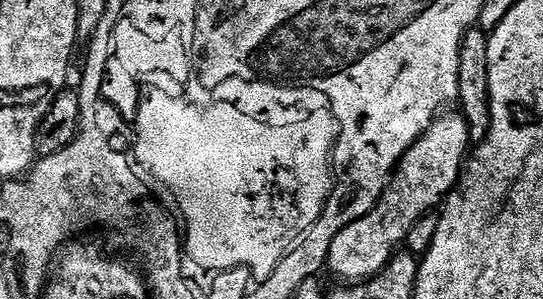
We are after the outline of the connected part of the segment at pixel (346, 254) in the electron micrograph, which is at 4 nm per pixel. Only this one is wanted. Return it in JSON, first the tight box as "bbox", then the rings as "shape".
{"bbox":[327,111,470,283],"shape":[[[448,111],[437,117],[431,128],[417,139],[397,165],[375,207],[362,219],[350,223],[350,227],[342,230],[334,243],[330,243],[327,268],[333,269],[341,277],[341,282],[359,283],[377,277],[387,267],[388,260],[395,257],[405,244],[410,229],[423,216],[443,206],[465,168],[470,153],[468,132],[467,119],[459,112]]]}

